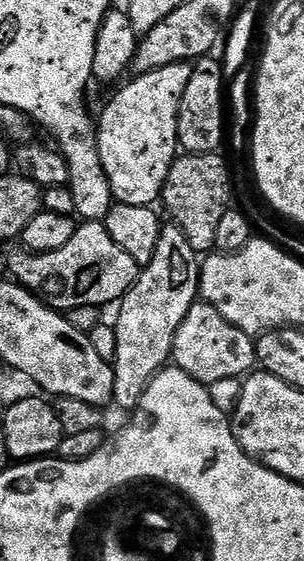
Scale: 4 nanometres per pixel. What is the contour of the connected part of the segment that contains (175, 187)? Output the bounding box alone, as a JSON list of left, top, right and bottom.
[161,152,232,254]

